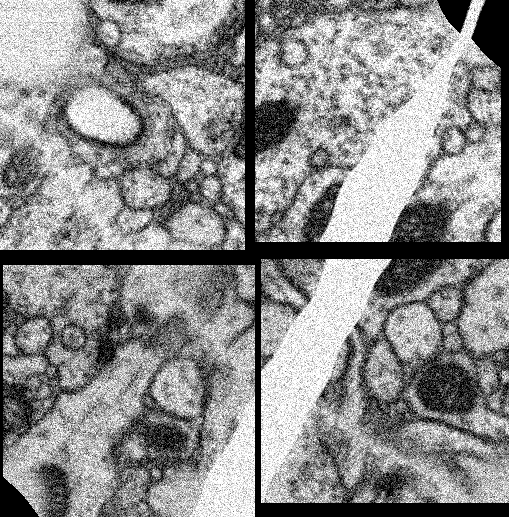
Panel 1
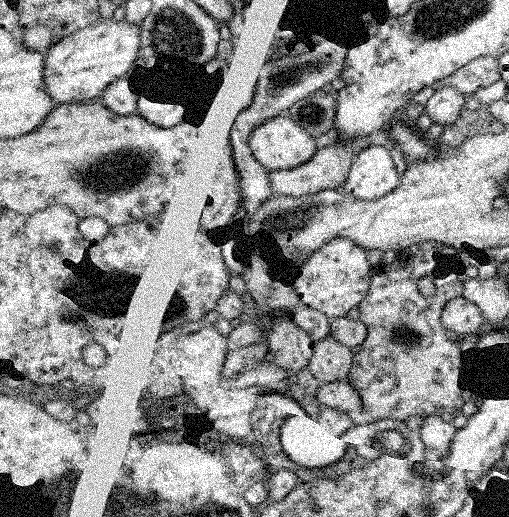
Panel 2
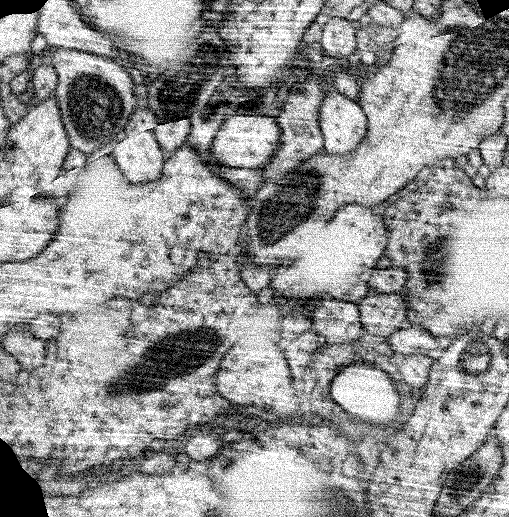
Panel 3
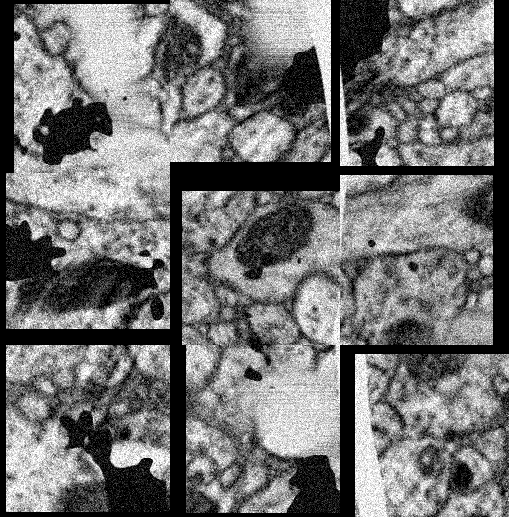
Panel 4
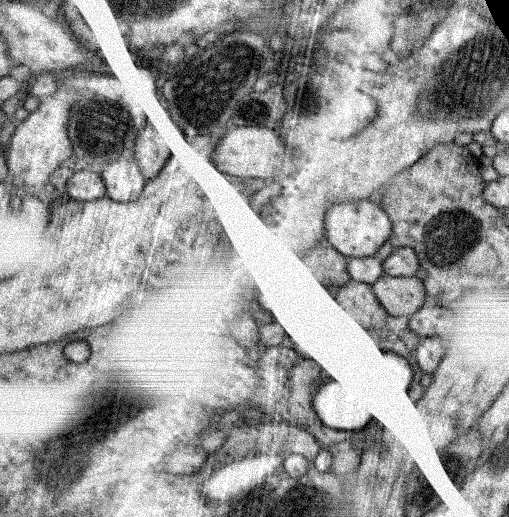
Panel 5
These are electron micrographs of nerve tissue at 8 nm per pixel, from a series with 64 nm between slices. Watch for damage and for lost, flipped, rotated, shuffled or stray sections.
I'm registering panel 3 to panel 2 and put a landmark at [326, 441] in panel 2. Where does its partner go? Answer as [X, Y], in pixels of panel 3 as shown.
[379, 388]

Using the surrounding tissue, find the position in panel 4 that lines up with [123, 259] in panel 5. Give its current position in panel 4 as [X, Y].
[142, 175]

